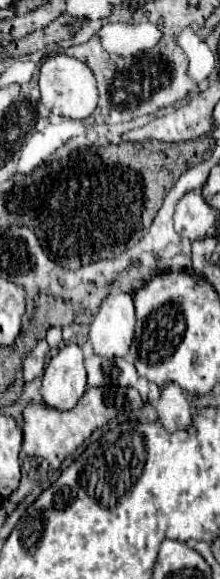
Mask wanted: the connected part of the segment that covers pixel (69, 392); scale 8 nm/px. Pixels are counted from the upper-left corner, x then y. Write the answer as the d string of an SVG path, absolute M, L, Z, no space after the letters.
M68 343L58 351L56 357L50 359L48 367L44 369L42 397L44 397L46 405L50 405L50 407L72 409L78 403L78 399L84 395L84 391L86 391L86 369L84 369L82 347L76 343Z

